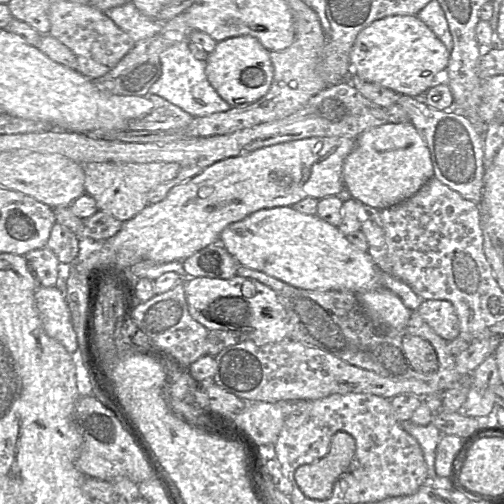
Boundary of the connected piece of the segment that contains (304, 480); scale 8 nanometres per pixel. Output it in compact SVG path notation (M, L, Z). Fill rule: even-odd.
M344 432L335 433L325 457L312 464L302 465L295 471L294 478L302 493L314 500L328 498L334 481L346 470L354 452L353 438Z

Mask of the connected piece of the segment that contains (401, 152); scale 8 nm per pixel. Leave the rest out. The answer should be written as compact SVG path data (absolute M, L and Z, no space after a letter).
M409 121L385 123L359 134L354 149L345 158L342 176L352 198L382 210L412 197L434 176L434 171L427 145Z

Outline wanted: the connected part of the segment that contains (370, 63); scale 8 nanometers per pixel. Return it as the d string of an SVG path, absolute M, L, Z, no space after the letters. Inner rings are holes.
M392 15L386 16L380 19L377 19L362 29L355 38L353 46L350 51L350 63L351 63L351 73L348 77L348 81L350 82L350 78L352 75L356 75L362 80L373 82L379 84L383 87L386 87L398 94L404 94L413 98L422 98L424 94L430 89L430 87L439 80L439 78L445 72L448 61L449 61L449 51L444 46L444 44L436 37L436 35L416 16L416 15Z

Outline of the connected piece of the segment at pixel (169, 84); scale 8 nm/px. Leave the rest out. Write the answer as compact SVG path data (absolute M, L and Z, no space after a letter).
M189 40L178 42L160 54L161 75L149 88L148 94L164 98L193 117L229 110L231 106L219 96L207 80L206 62L196 59L191 54L188 43Z

